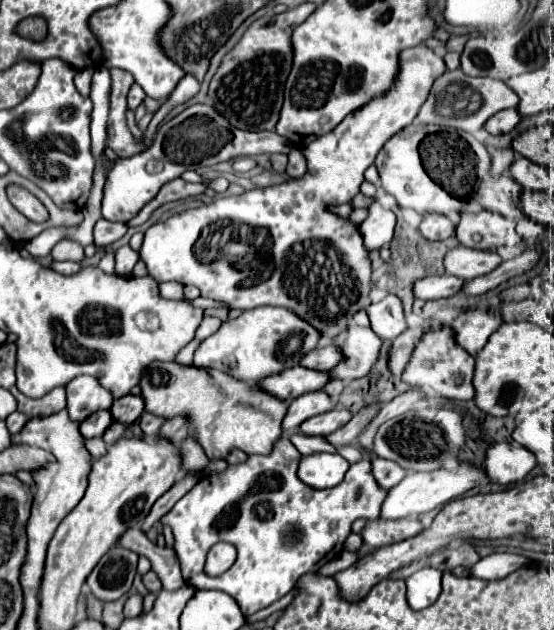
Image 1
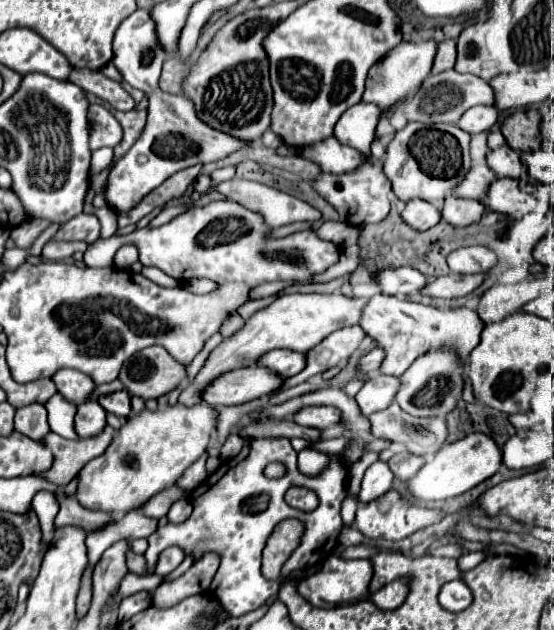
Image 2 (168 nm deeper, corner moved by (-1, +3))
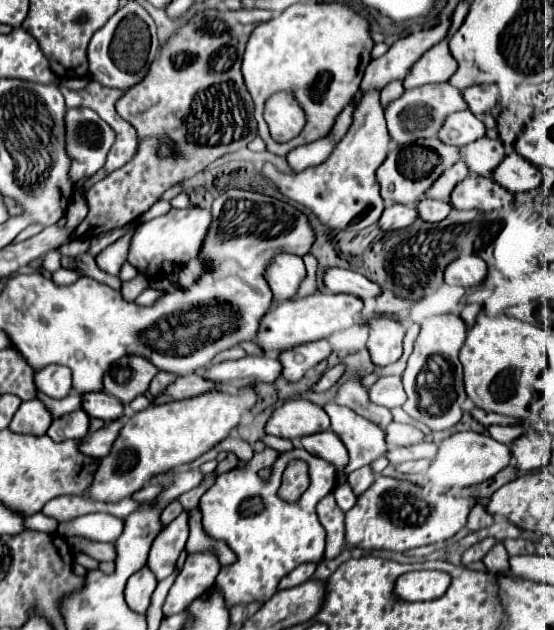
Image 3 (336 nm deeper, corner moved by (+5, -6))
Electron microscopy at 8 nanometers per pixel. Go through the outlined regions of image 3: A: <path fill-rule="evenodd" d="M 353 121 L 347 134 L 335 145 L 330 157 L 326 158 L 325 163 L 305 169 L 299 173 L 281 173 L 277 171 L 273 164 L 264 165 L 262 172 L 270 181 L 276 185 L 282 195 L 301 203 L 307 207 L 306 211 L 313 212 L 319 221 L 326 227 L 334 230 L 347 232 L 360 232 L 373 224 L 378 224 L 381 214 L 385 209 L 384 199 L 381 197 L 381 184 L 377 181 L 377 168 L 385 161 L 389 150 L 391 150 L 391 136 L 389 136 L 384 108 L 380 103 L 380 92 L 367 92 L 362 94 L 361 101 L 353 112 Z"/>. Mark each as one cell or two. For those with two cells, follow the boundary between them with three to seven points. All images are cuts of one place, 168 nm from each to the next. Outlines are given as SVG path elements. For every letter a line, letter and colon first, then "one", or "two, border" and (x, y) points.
A: one

